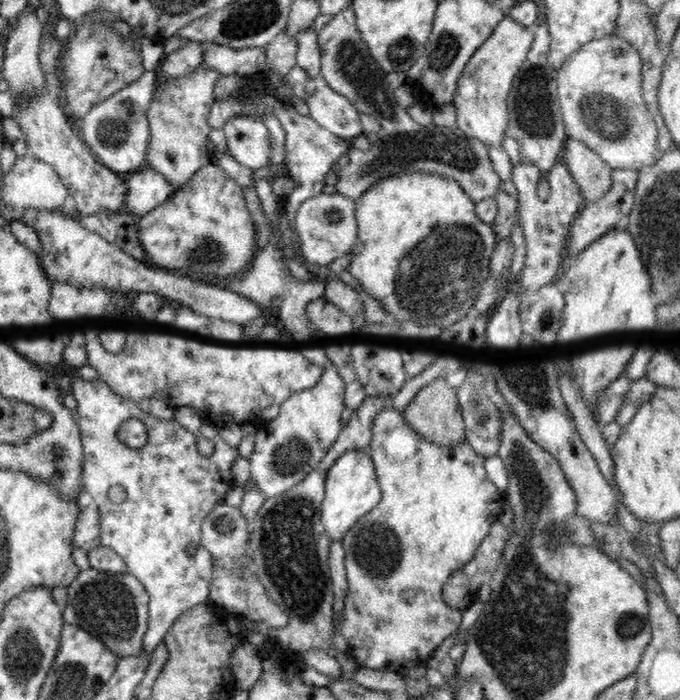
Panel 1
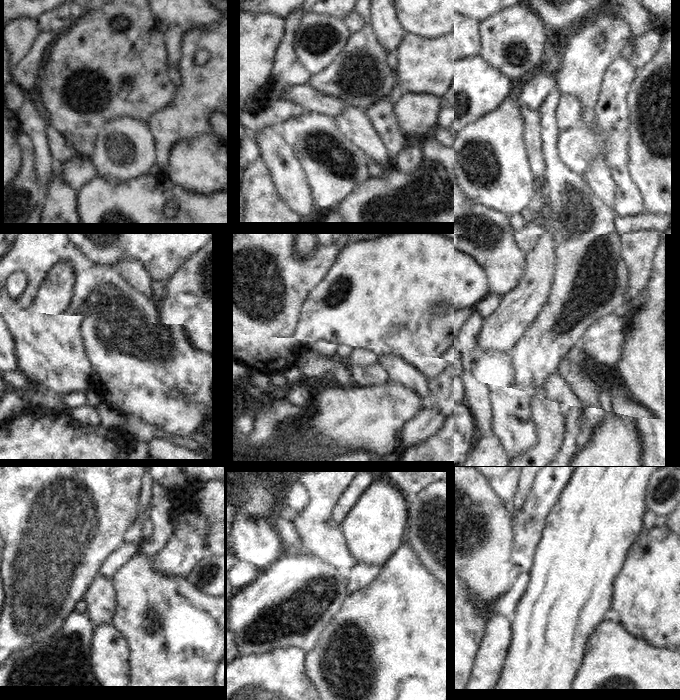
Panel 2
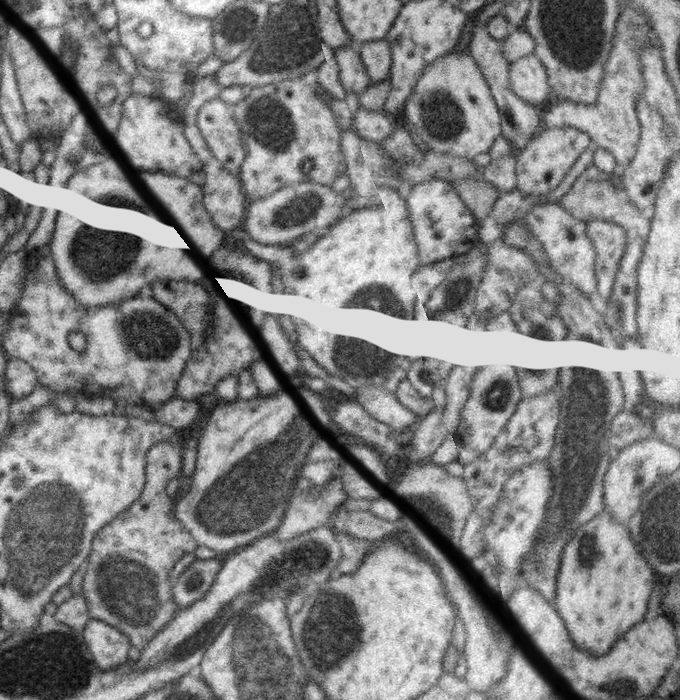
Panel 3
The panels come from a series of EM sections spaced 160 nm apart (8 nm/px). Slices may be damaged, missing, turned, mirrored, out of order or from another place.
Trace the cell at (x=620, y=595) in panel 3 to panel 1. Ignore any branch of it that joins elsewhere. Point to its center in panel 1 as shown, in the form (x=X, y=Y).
(x=662, y=462)

